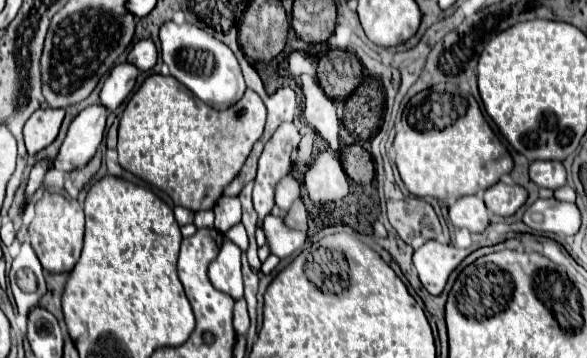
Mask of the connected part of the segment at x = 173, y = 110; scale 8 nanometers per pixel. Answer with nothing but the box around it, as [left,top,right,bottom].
[117,74,266,212]

